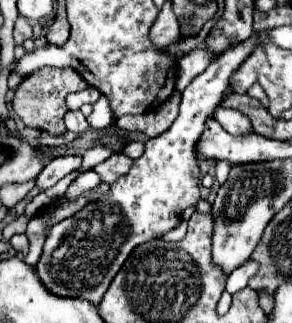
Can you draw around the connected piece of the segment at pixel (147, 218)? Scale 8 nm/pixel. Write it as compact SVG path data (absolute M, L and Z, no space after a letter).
M252 35L250 41L244 41L238 49L230 49L226 57L212 61L210 67L184 89L178 119L166 133L146 141L144 153L134 161L130 171L110 185L104 197L88 203L86 209L80 209L48 231L40 261L36 263L36 275L50 293L58 297L80 297L98 305L128 255L138 245L160 239L174 229L180 223L182 211L200 201L198 139L204 131L204 123L214 115L214 109L230 85L230 73L238 69L238 63L244 61L256 41L258 37Z

